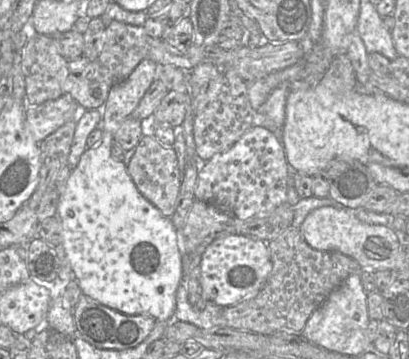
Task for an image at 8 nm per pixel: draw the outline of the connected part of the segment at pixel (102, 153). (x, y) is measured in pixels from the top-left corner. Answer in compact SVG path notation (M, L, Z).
M144 58L125 80L111 86L104 105L96 109L101 113L102 140L96 147L87 148L77 166L71 170L65 191L59 198L56 215L62 224L62 246L83 295L125 315L144 315L168 322L175 313L176 292L182 279L177 230L171 218L164 216L140 193L128 173L127 165L111 155L114 134L131 117L157 77L159 68L154 61Z

